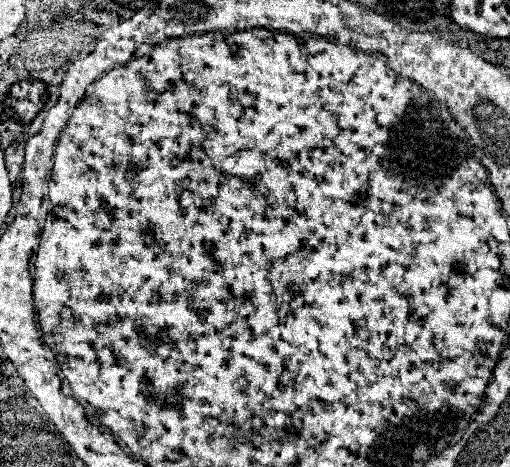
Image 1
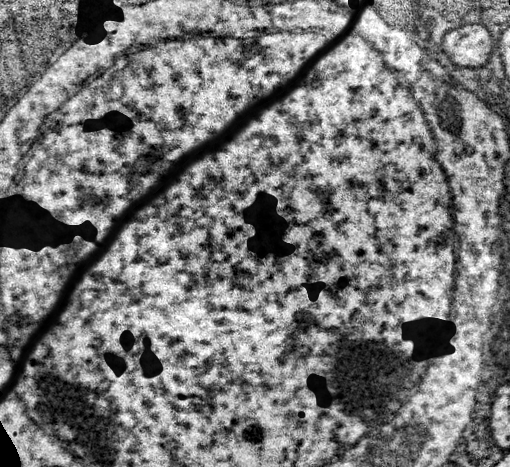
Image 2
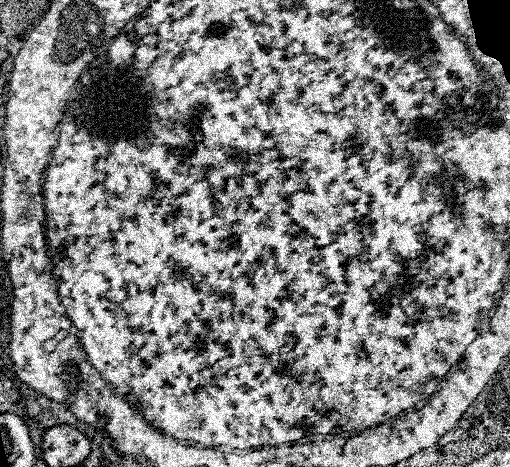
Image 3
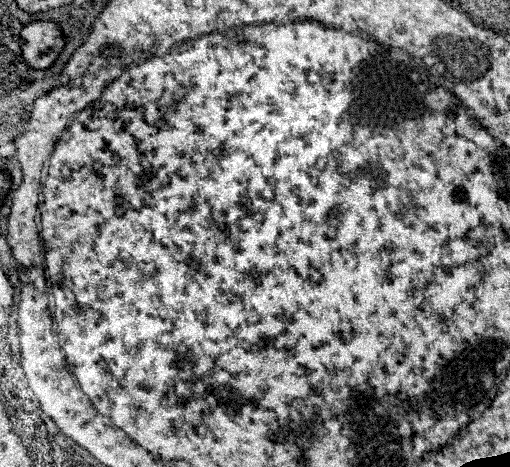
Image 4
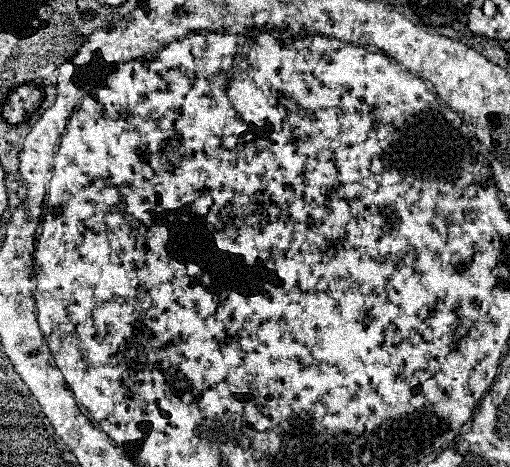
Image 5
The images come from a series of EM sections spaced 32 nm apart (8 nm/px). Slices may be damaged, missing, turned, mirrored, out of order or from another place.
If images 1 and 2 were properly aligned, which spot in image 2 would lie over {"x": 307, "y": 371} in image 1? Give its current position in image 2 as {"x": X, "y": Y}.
{"x": 118, "y": 301}

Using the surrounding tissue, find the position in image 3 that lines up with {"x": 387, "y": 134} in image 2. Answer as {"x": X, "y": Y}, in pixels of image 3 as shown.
{"x": 127, "y": 344}

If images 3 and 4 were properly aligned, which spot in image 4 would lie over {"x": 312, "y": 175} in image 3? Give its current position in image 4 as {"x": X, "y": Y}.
{"x": 313, "y": 290}

